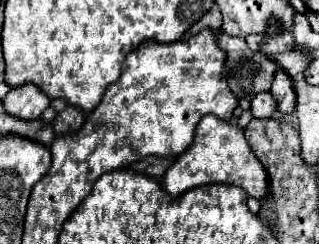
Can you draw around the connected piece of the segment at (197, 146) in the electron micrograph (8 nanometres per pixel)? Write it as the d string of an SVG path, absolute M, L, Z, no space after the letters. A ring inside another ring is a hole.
M213 114L201 118L195 130L195 140L185 154L179 154L175 164L163 176L165 190L175 198L189 188L197 188L203 184L235 184L243 188L251 198L263 202L269 196L269 174L265 174L265 166L255 156L253 148L249 146L243 128L233 126Z

